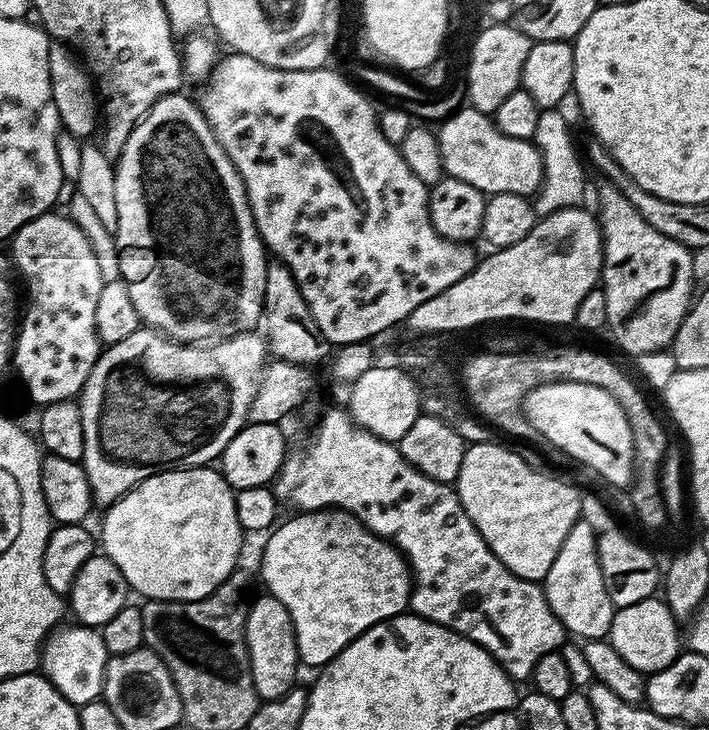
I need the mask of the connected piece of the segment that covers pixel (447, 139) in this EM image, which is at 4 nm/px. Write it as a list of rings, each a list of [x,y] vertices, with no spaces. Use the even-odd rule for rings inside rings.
[[[461,106],[450,116],[444,117],[436,132],[438,146],[442,150],[442,166],[451,179],[461,180],[485,194],[518,194],[535,197],[544,180],[543,155],[532,140],[510,138],[502,134],[487,112],[471,106]]]

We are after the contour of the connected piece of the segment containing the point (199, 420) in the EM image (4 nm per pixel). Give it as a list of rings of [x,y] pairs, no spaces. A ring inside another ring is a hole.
[[[141,326],[130,338],[122,338],[122,342],[114,342],[101,351],[78,397],[84,435],[82,463],[97,505],[113,504],[135,484],[159,472],[202,468],[219,461],[230,438],[249,423],[248,411],[264,374],[266,340],[256,334],[249,330],[215,342],[179,344],[154,328]]]

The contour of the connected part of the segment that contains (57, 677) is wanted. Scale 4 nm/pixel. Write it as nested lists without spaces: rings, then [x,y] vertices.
[[[72,622],[69,628],[57,627],[48,633],[40,654],[42,675],[74,705],[101,699],[104,693],[105,668],[108,665],[108,651],[100,632],[85,628],[79,622]]]

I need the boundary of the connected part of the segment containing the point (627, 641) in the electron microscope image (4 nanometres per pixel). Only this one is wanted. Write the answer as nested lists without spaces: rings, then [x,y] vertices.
[[[653,598],[634,602],[634,606],[616,608],[612,613],[612,625],[607,639],[642,674],[662,671],[670,662],[674,662],[682,651],[682,632],[679,632],[678,621],[673,618],[672,611],[663,599]]]

